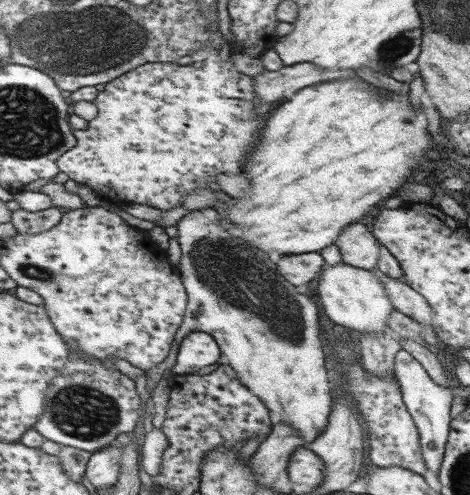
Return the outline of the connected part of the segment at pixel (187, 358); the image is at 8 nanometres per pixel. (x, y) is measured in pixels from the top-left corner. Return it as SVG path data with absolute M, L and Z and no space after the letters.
M191 332L184 339L177 364L173 367L176 375L194 375L194 372L218 364L223 349L215 335L204 332Z

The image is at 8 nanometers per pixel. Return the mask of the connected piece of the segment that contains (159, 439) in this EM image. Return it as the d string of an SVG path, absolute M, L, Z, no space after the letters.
M153 427L152 431L146 433L142 449L142 464L146 473L157 477L165 470L164 455L169 448L169 438L163 428Z

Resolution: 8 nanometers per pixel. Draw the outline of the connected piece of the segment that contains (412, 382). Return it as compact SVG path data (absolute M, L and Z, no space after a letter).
M400 349L394 359L394 373L401 386L403 401L407 403L408 410L415 418L416 426L422 435L421 450L427 466L432 474L439 472L445 453L449 435L449 426L452 420L450 406L454 398L453 392L448 387L442 387L434 382L419 360L416 360L410 352Z

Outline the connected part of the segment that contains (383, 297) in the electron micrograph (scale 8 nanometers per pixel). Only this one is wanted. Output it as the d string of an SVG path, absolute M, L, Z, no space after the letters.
M344 262L330 265L323 271L318 287L322 306L334 322L356 330L366 330L368 333L390 330L386 319L395 309L380 278L371 271Z

